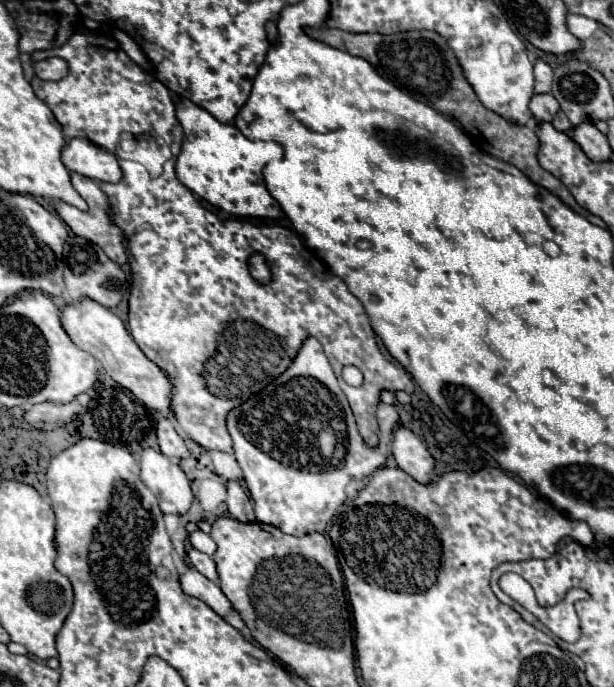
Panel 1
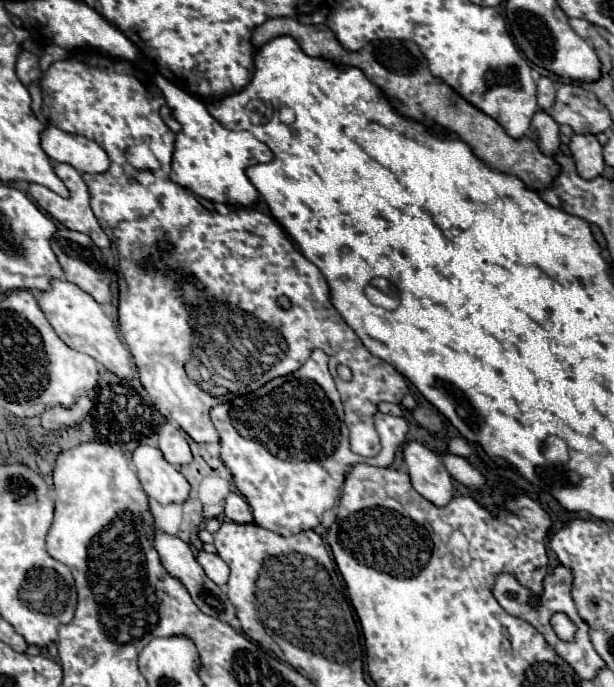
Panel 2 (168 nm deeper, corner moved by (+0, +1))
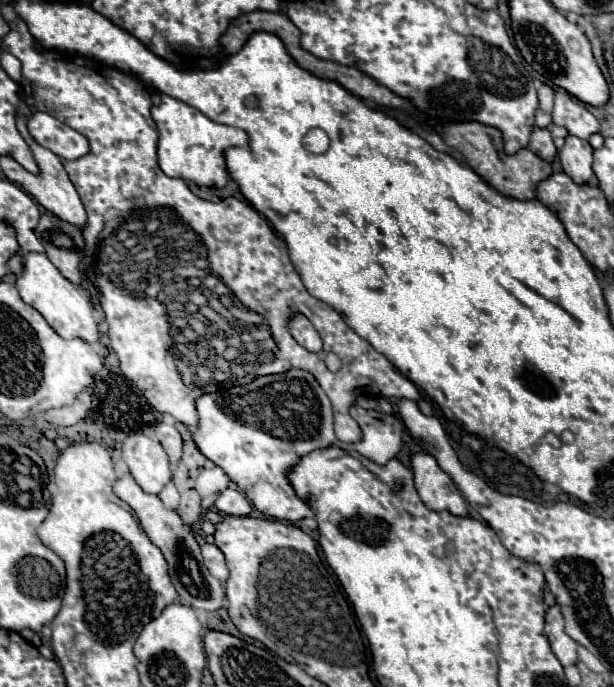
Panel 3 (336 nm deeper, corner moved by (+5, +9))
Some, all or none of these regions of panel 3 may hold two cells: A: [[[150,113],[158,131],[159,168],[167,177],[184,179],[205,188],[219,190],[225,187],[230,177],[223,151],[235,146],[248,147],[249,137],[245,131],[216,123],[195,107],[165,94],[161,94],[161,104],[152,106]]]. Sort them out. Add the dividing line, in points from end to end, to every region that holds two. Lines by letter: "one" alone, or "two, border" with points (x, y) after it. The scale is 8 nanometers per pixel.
A: one

